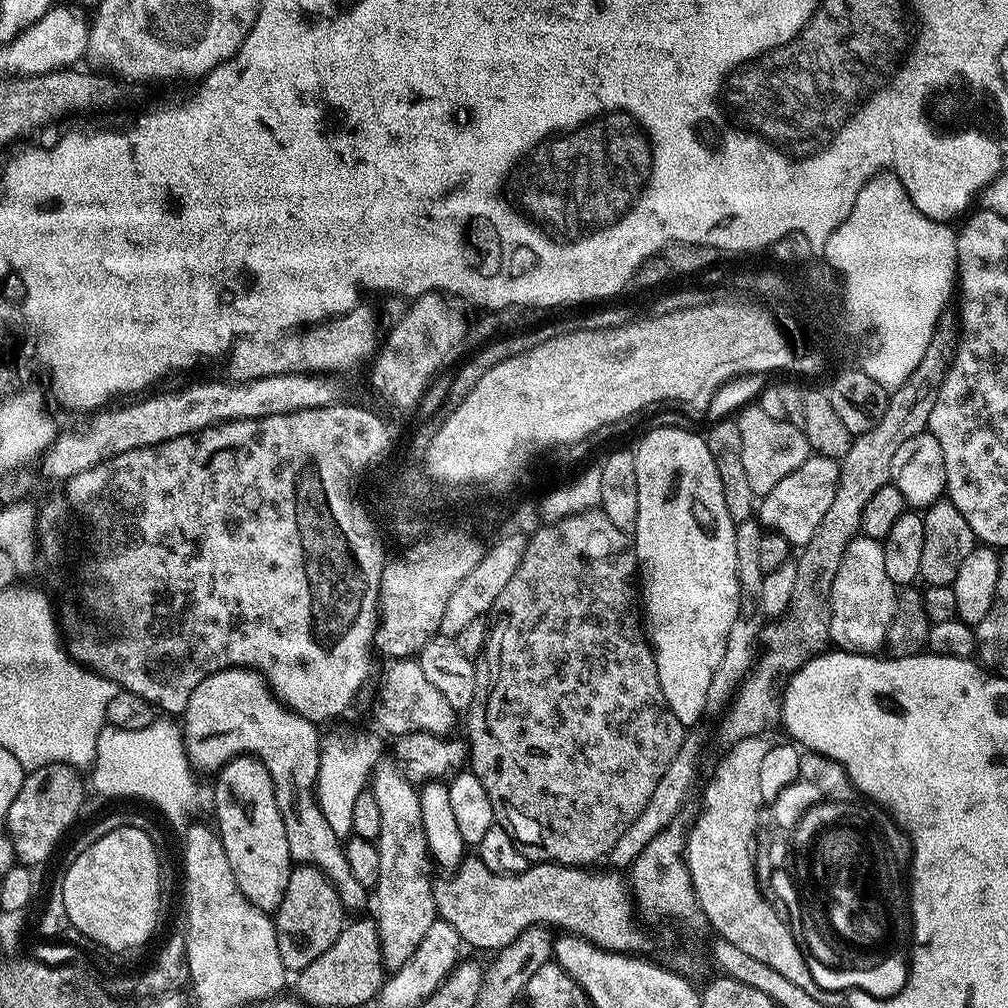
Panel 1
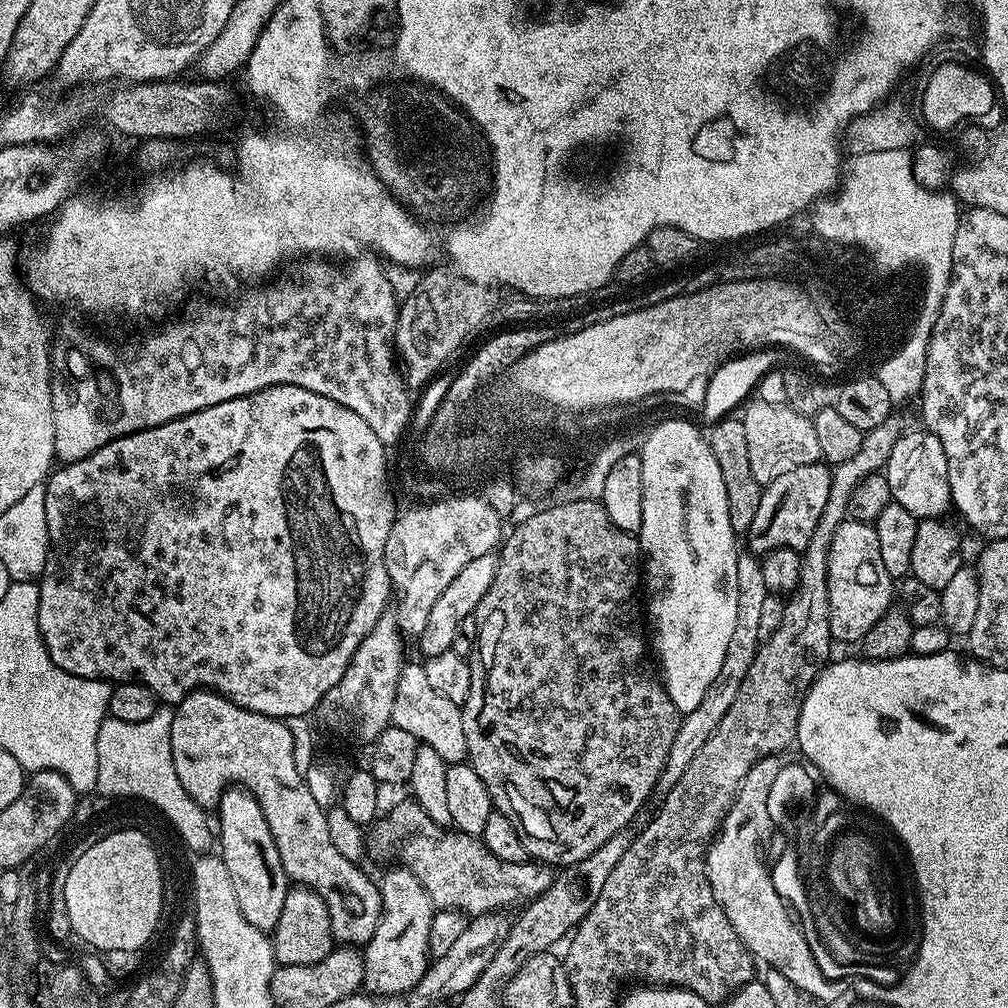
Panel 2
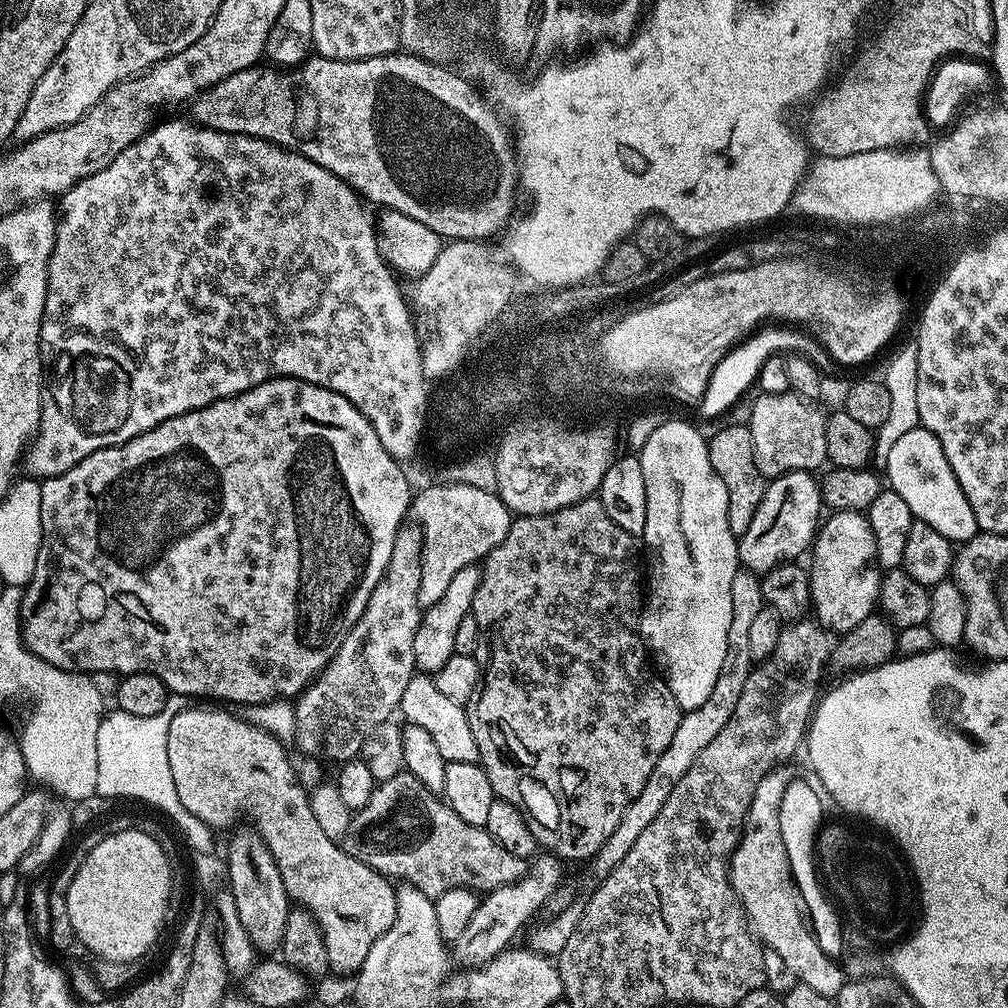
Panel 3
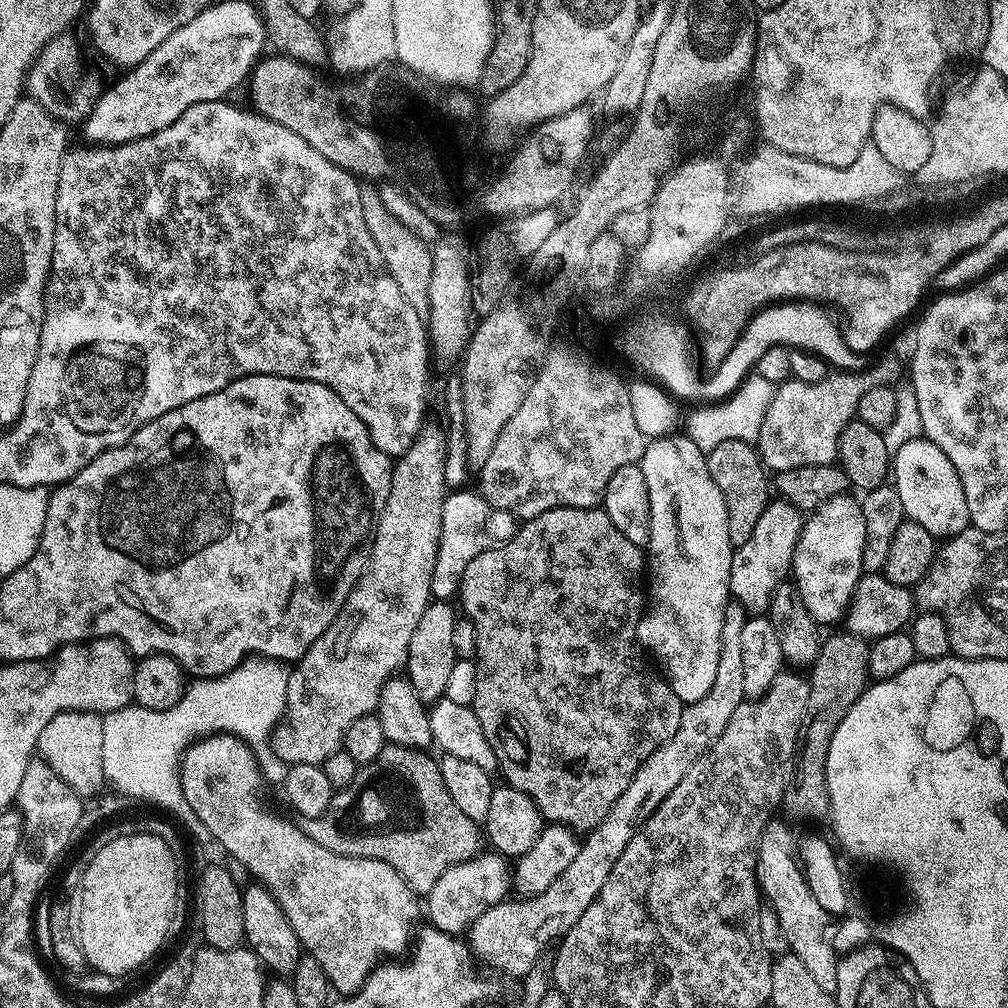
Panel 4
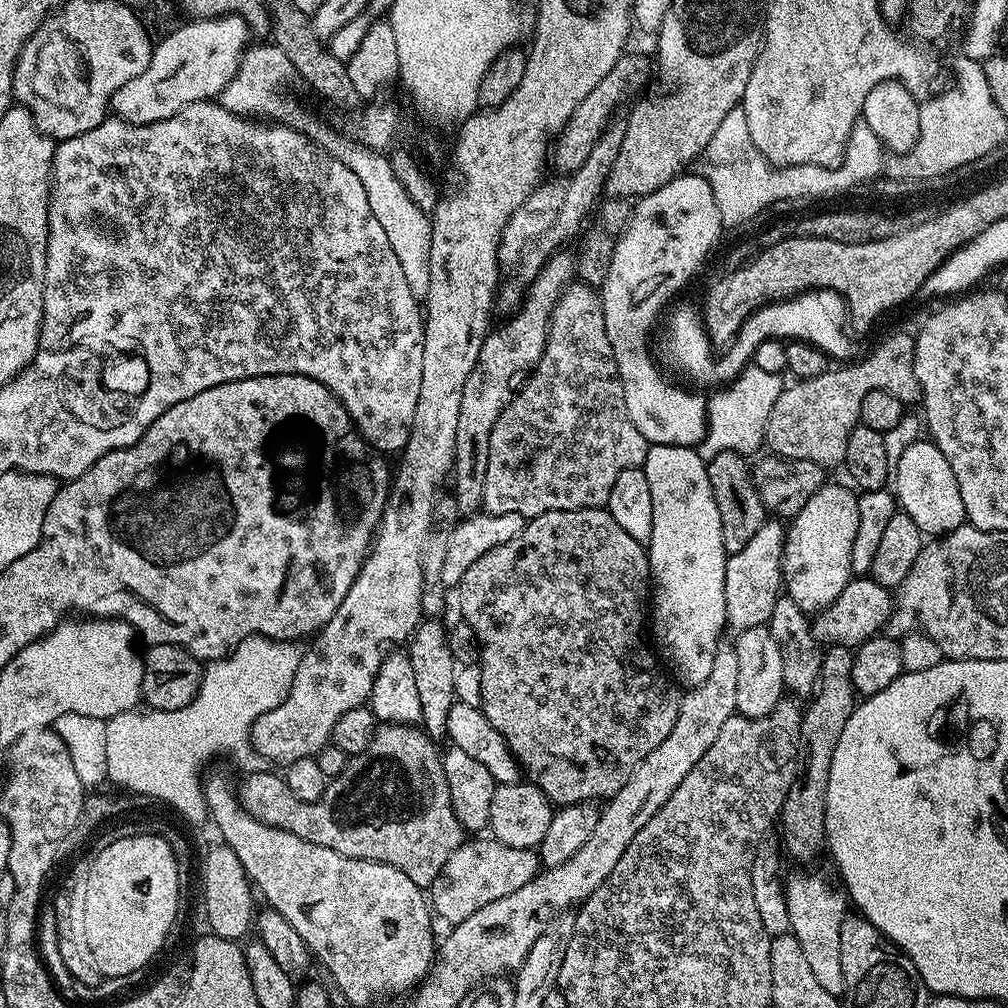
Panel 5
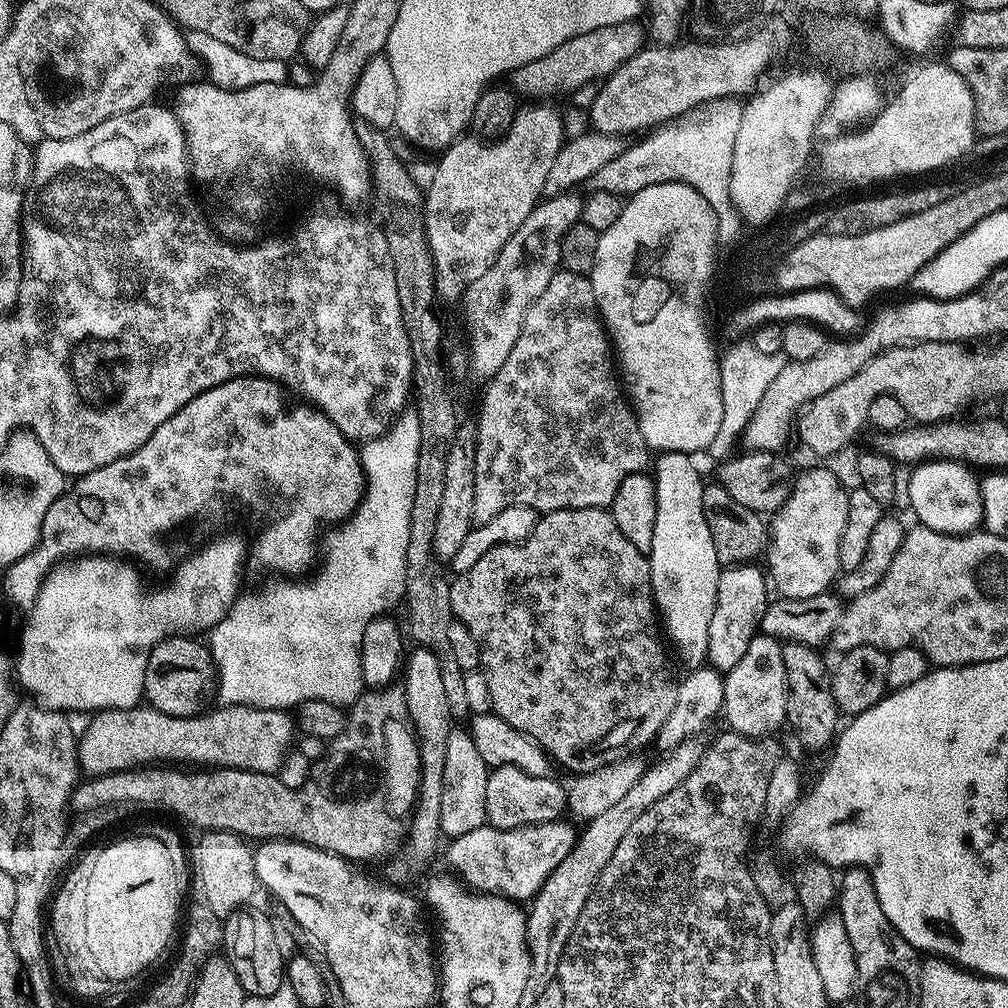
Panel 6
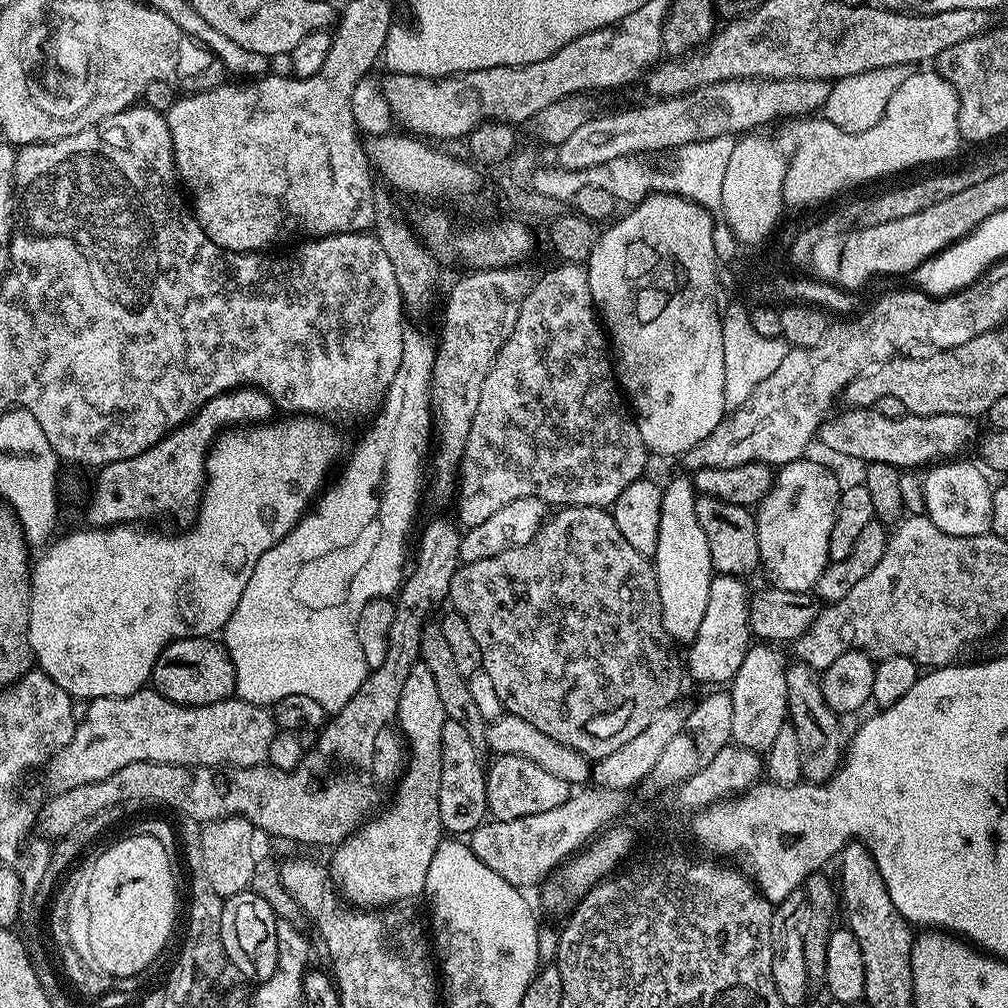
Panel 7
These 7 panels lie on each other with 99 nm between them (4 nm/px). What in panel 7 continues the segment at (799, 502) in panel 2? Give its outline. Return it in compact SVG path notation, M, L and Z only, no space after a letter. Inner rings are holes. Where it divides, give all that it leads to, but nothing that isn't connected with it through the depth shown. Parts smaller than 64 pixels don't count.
M713 575L702 626L698 626L698 634L686 648L687 675L689 672L700 684L727 685L738 674L738 666L742 666L742 658L746 658L753 643L752 628L748 625L750 591L744 584L747 583L738 576Z

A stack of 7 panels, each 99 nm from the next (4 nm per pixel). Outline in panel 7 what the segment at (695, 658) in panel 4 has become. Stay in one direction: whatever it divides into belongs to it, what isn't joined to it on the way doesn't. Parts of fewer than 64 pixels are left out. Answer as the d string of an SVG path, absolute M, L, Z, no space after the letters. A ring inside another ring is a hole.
M687 475L676 476L669 484L665 483L663 489L662 522L658 524L658 546L654 557L658 598L662 606L662 626L673 642L687 646L698 634L698 626L702 626L706 602L710 599L710 582L714 575L710 562L710 545L706 542L706 534L702 534L702 526L698 526L698 514L694 514L698 493L691 479Z

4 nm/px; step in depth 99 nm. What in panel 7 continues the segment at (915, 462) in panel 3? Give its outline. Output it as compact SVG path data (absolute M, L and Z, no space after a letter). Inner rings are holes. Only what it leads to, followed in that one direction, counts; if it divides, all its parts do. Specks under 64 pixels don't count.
M956 458L951 462L940 462L927 469L929 472L924 476L923 511L932 519L934 526L938 526L938 530L946 534L987 536L992 532L994 488L993 485L988 485L983 467L975 468L974 465L967 464L962 459L964 458Z

